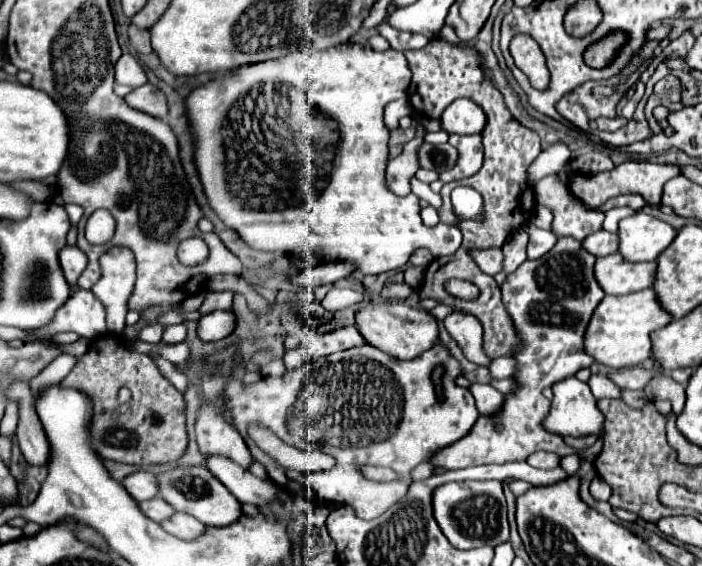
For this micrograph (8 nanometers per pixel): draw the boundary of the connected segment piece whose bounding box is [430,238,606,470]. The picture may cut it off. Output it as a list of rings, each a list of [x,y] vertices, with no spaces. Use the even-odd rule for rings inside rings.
[[[558,238],[548,256],[526,260],[514,274],[508,274],[506,282],[500,288],[502,302],[514,318],[514,326],[518,326],[518,334],[522,338],[522,346],[514,350],[514,358],[518,360],[516,380],[520,384],[520,390],[506,398],[504,408],[498,416],[478,418],[474,430],[470,430],[462,442],[454,442],[454,446],[438,450],[438,454],[430,458],[430,464],[448,470],[478,464],[506,464],[526,460],[532,452],[538,450],[554,452],[558,456],[576,454],[588,462],[596,460],[602,450],[602,440],[596,440],[586,450],[576,450],[570,448],[560,434],[554,434],[542,426],[544,418],[550,412],[550,400],[542,396],[542,390],[594,364],[594,358],[584,350],[584,332],[588,328],[592,312],[606,296],[596,282],[594,264],[596,256],[586,252],[580,240]]]

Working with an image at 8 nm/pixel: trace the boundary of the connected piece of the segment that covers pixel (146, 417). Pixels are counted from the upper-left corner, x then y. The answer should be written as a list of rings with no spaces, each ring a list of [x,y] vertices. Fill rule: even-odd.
[[[104,334],[102,338],[92,342],[90,350],[84,356],[80,356],[74,370],[62,380],[62,386],[78,388],[90,396],[94,404],[90,444],[102,458],[124,464],[148,466],[172,464],[186,452],[188,434],[184,396],[170,384],[170,380],[166,380],[160,374],[152,358],[126,350],[118,338]],[[120,388],[130,390],[130,402],[122,404],[118,400]]]

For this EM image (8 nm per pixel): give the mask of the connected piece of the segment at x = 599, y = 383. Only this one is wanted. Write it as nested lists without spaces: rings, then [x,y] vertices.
[[[592,374],[588,380],[588,386],[594,398],[620,398],[620,388],[604,374]]]

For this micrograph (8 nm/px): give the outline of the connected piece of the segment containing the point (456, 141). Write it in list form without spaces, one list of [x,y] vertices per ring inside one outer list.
[[[450,134],[450,144],[458,148],[460,158],[458,164],[440,174],[442,182],[452,182],[452,180],[462,180],[474,176],[484,162],[484,146],[482,146],[482,136],[472,134],[472,136],[460,136],[460,134]]]

